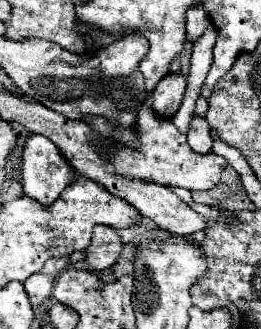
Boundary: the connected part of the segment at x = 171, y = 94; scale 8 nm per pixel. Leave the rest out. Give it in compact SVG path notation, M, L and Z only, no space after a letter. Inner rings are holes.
M180 73L166 75L152 93L152 99L150 99L152 109L164 119L172 119L182 105L184 91L186 91L186 79Z

